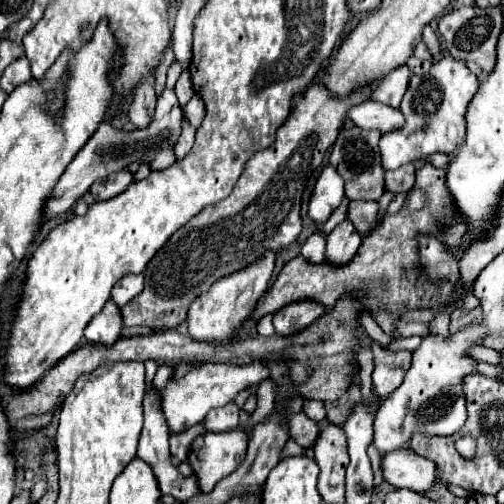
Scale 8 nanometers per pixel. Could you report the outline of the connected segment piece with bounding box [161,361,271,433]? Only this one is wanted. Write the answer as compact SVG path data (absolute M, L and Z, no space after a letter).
M251 361L245 365L227 365L227 363L205 363L203 367L189 371L179 381L169 379L167 387L161 391L163 397L163 411L169 425L169 431L185 431L191 425L197 425L205 419L205 415L213 407L223 407L225 403L233 401L239 391L249 385L261 383L269 379L271 369L263 361Z

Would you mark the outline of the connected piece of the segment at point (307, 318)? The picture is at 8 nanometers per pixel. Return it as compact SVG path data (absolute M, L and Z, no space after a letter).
M299 299L295 303L289 303L287 307L279 309L273 315L273 325L277 335L291 335L301 331L303 327L309 327L313 321L317 321L327 309L323 303L317 303L313 299Z

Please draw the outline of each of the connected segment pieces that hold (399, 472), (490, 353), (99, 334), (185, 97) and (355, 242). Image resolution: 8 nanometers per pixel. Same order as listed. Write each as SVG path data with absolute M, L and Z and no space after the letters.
M403 447L403 451L391 451L381 461L383 477L395 487L405 487L417 493L433 491L435 485L447 483L439 477L437 465L425 457L415 455L411 449Z
M475 346L471 347L467 353L473 355L475 359L479 359L479 361L487 361L487 363L493 363L493 365L499 363L499 351L495 351L495 349L484 346Z
M109 299L99 315L91 319L85 327L85 339L91 343L115 343L123 331L123 317L121 309Z
M189 70L185 71L181 74L175 87L175 92L181 107L185 106L194 95Z
M345 219L343 223L339 223L327 237L327 251L325 251L325 259L329 263L335 265L343 265L347 263L359 249L361 245L361 235L355 231L353 223L349 219Z

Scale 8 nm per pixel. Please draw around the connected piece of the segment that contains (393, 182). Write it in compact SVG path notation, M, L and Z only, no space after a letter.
M407 163L395 171L385 173L385 189L391 193L409 191L415 185L415 165Z

